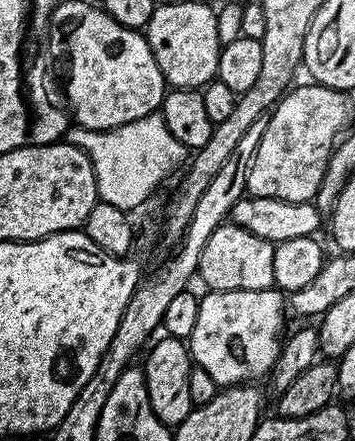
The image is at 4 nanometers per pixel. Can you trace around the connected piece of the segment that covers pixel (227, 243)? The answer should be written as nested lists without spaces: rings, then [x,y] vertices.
[[[228,221],[205,241],[197,275],[200,280],[203,278],[207,291],[269,291],[275,287],[274,252],[275,244],[253,237],[249,229]]]

